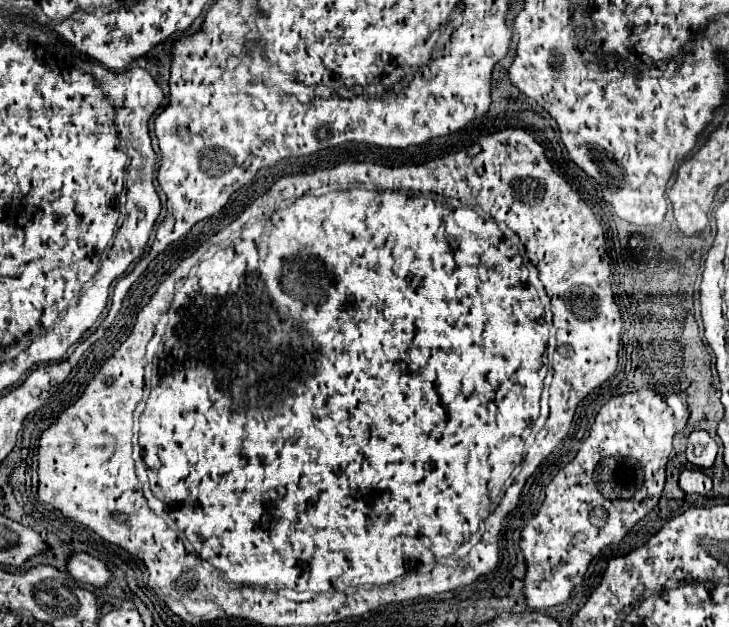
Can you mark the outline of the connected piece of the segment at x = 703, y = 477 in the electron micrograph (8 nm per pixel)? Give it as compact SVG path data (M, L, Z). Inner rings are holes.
M686 468L680 474L680 488L688 494L710 494L712 478L698 468Z

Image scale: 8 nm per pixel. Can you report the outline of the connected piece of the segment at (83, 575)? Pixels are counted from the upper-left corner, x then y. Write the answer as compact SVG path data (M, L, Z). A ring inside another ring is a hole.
M86 552L70 554L66 568L76 578L78 584L92 584L96 588L106 586L112 578L112 572L108 572L108 568L100 560Z

